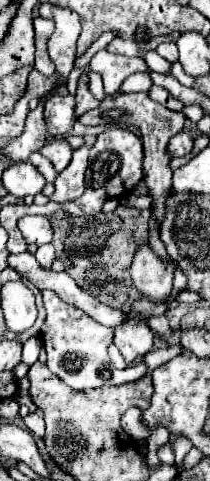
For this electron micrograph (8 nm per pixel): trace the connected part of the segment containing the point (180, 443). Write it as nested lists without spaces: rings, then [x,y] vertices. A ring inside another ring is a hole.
[[[173,436],[173,446],[175,446],[175,464],[181,464],[185,454],[191,450],[191,442],[183,436]]]

